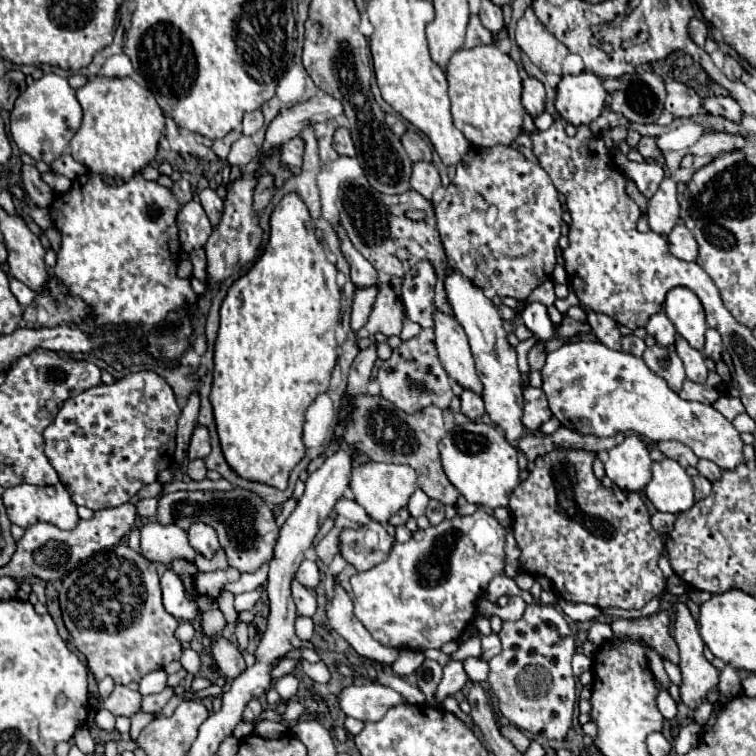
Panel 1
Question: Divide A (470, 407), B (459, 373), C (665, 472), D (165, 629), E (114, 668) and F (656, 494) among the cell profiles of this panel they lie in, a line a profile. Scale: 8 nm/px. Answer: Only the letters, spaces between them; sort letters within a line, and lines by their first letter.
A
B
C F
D E

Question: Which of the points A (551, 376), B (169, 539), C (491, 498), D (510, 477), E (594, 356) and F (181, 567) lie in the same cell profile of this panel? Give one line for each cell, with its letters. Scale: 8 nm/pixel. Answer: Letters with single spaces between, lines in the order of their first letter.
A E
B
C D
F

